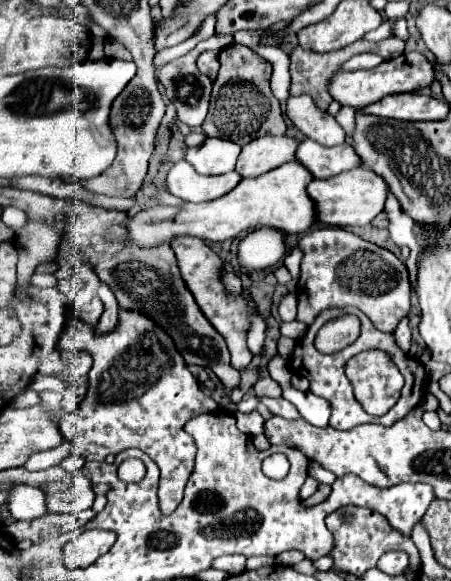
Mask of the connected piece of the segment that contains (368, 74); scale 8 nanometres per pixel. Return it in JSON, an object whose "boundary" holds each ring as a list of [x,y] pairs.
{"boundary":[[[405,52],[393,60],[385,60],[373,70],[355,70],[355,72],[337,72],[329,80],[329,94],[335,102],[341,106],[351,108],[363,108],[367,104],[373,104],[375,100],[381,100],[381,96],[387,94],[399,94],[399,92],[417,92],[421,88],[431,86],[433,82],[433,64],[419,52]]]}

